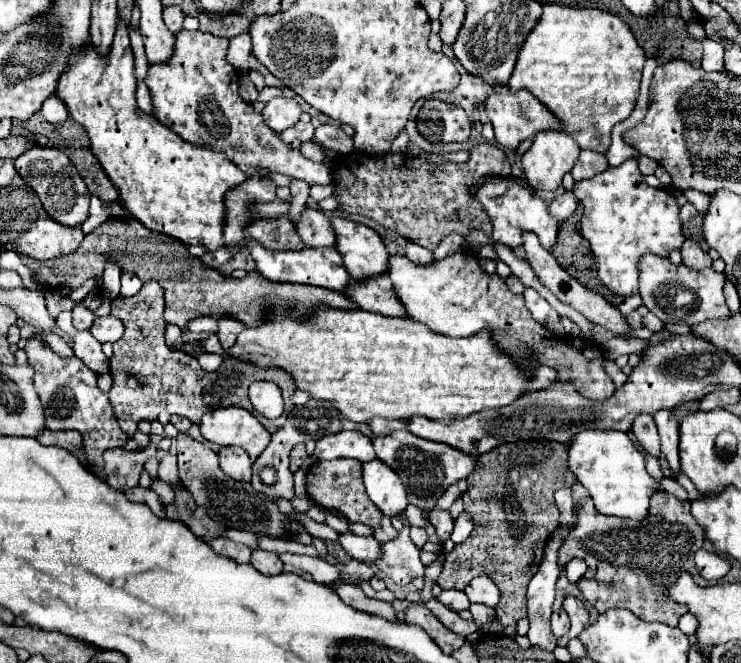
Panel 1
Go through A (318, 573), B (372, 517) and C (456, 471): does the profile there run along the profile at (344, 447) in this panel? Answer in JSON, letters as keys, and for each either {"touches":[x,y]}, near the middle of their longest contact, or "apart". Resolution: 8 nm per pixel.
{"A":"apart","B":{"touches":[341,458]},"C":{"touches":[373,447]}}

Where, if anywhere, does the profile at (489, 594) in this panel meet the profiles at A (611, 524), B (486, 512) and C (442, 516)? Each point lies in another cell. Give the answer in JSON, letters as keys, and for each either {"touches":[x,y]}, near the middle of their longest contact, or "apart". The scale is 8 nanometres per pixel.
{"A":"apart","B":{"touches":[490,579]},"C":"apart"}

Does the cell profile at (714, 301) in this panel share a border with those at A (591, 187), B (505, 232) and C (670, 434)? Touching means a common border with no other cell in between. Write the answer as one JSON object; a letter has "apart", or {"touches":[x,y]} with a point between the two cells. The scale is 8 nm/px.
{"A":{"touches":[639,261]},"B":"apart","C":"apart"}

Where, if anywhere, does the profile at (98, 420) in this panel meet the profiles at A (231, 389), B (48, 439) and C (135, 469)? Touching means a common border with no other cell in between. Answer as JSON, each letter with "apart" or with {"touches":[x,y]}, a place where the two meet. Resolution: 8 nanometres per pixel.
{"A":{"touches":[116,416]},"B":{"touches":[80,442]},"C":{"touches":[103,459]}}

